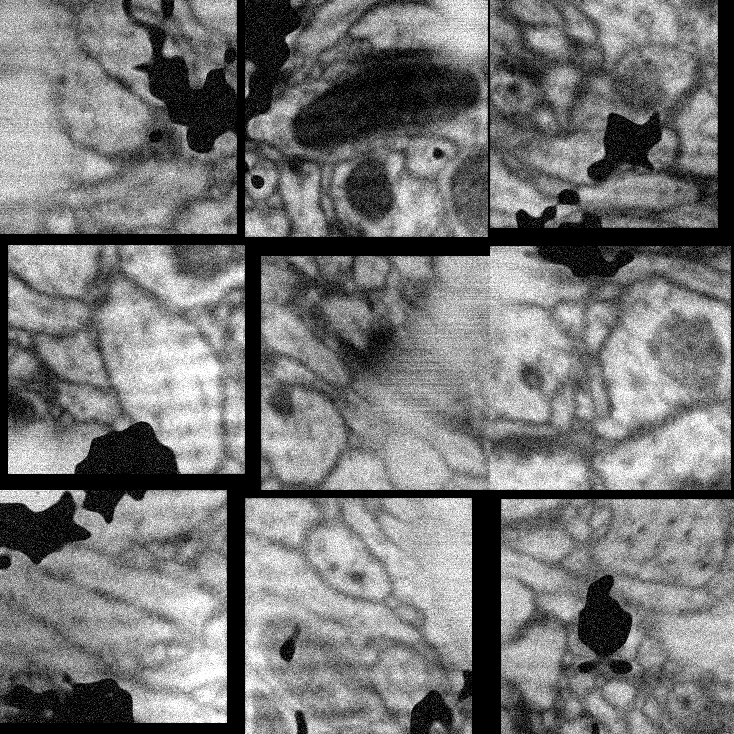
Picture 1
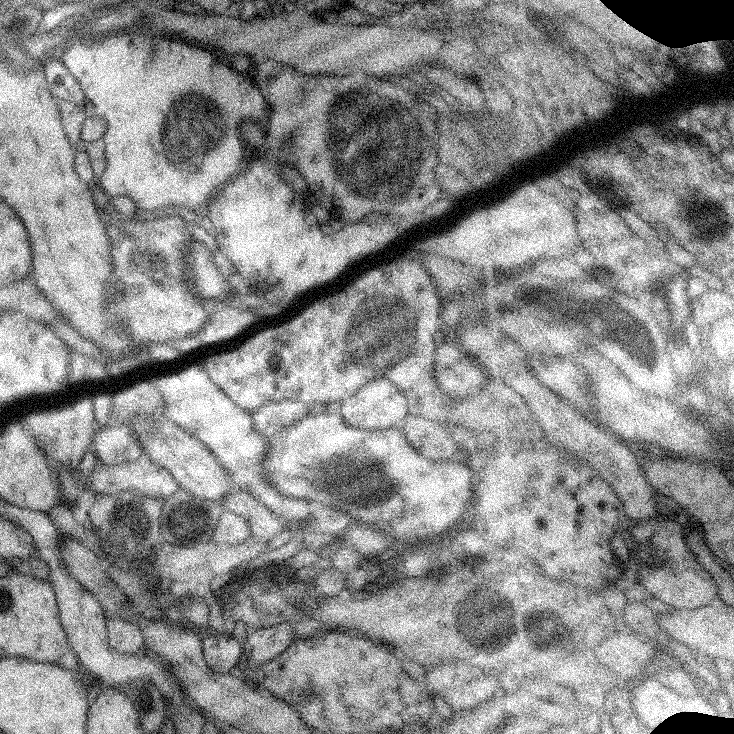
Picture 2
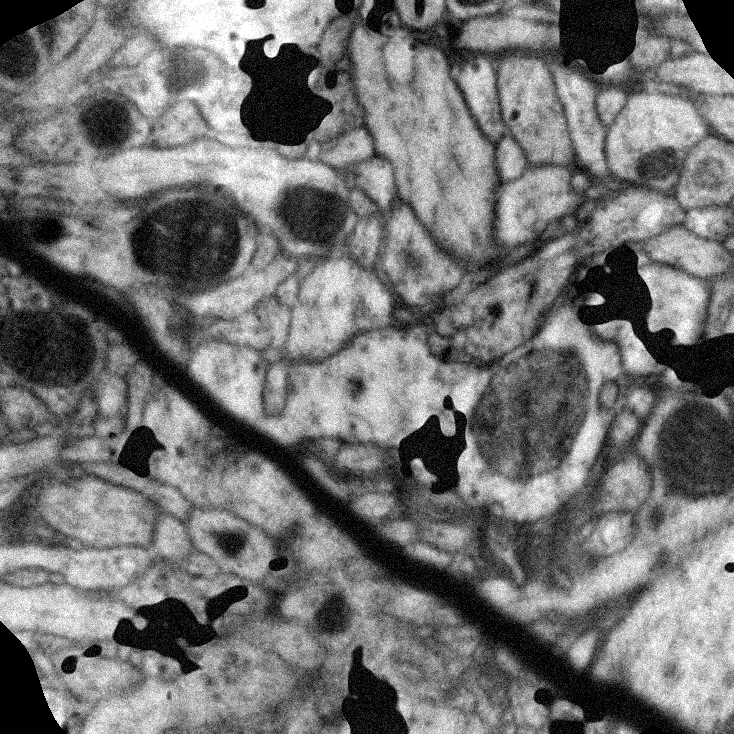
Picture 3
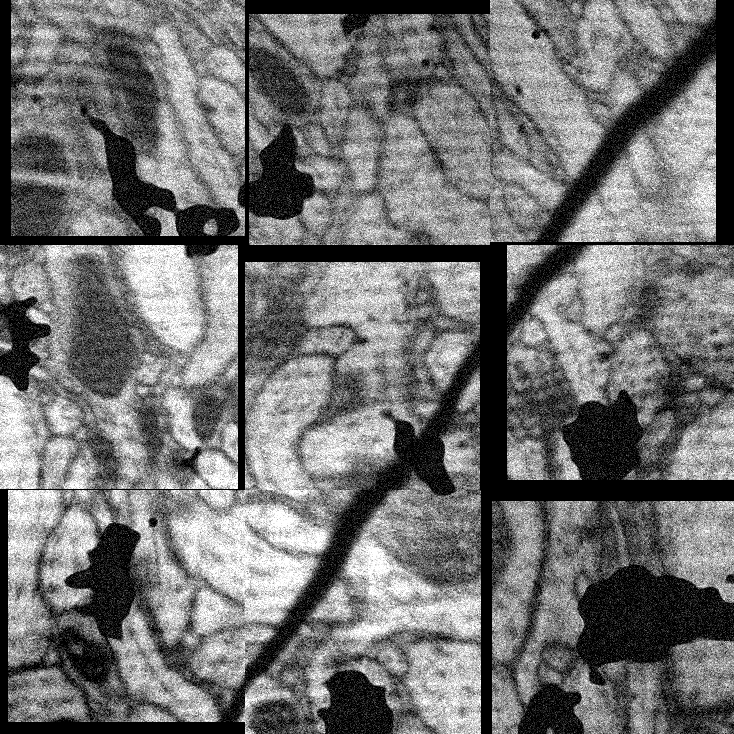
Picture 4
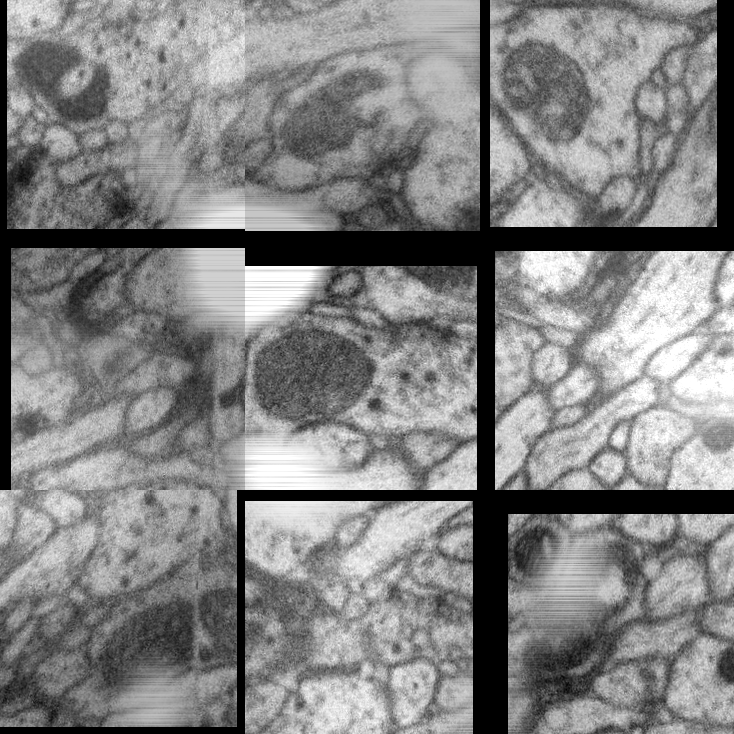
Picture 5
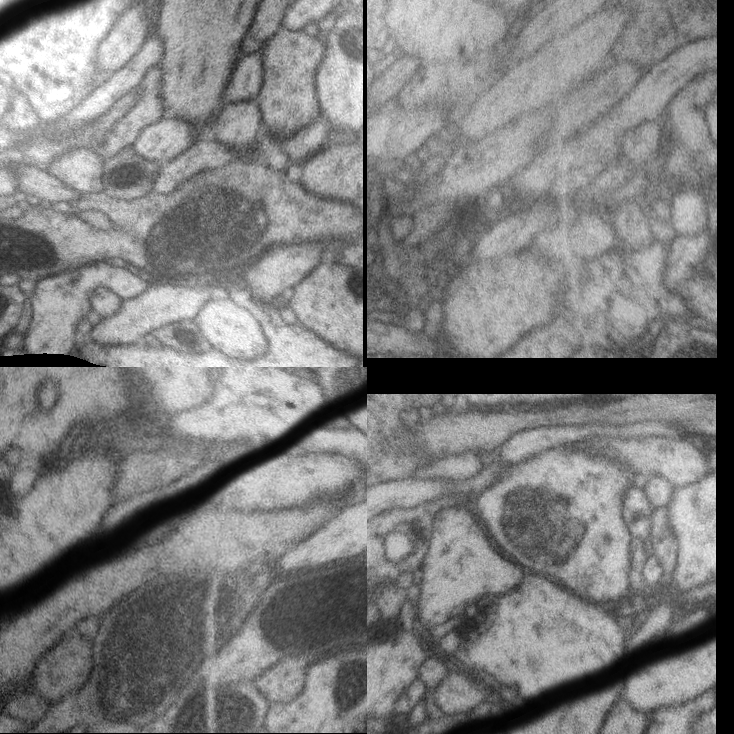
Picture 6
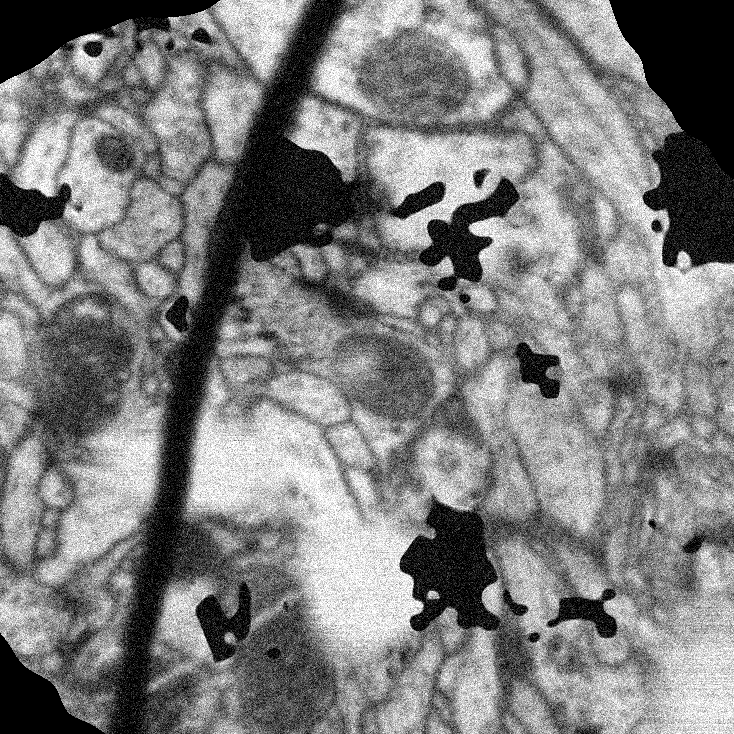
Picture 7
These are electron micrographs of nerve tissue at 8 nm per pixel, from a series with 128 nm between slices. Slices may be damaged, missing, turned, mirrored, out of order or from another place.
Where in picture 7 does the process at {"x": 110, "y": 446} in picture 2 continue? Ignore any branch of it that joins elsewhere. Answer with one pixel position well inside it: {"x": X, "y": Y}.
{"x": 155, "y": 281}

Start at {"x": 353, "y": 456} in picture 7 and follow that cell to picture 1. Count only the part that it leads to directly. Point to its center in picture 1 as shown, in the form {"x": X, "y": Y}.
{"x": 658, "y": 156}

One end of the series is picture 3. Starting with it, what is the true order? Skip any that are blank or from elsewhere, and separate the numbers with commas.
3, 4, 1, 6, 7, 5, 2

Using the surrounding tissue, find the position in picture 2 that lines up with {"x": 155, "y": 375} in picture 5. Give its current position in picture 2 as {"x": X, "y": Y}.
{"x": 579, "y": 345}

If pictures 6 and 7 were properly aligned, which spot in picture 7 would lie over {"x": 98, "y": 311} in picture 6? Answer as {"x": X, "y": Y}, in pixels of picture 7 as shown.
{"x": 51, "y": 512}

